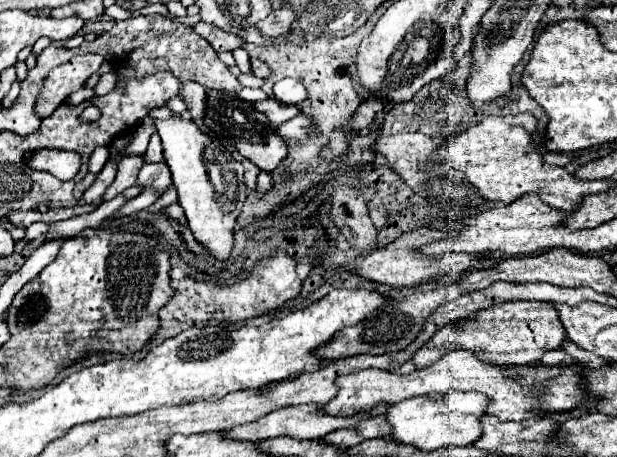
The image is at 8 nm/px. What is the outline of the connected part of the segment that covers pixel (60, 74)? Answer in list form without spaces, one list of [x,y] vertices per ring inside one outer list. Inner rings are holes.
[[[78,54],[74,60],[54,68],[44,80],[44,90],[36,102],[36,114],[40,118],[50,116],[66,100],[66,96],[80,90],[84,82],[98,72],[102,62],[104,58],[100,54]]]

